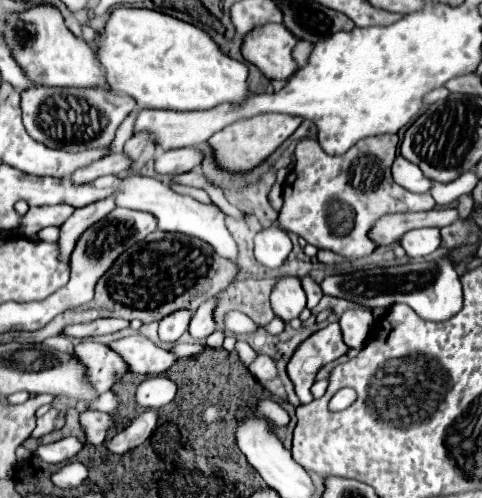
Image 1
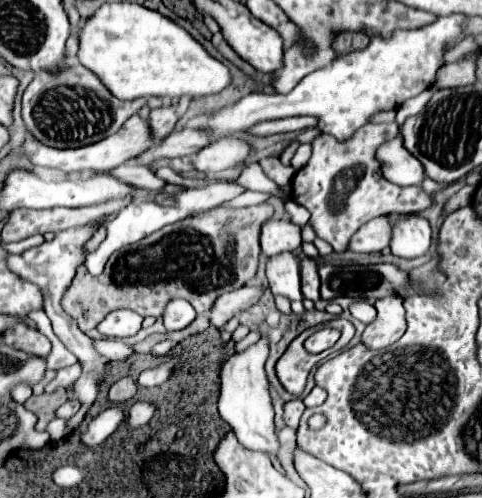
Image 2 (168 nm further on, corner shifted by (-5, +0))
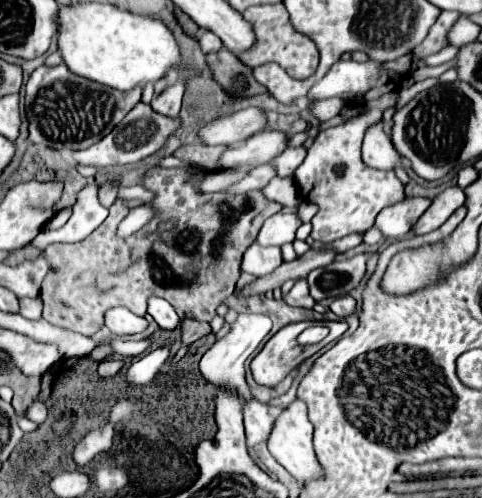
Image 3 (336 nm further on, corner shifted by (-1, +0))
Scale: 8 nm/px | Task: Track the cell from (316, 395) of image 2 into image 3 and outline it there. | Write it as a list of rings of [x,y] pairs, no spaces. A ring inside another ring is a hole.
[[[295,400],[293,404],[287,406],[287,410],[277,418],[273,432],[269,436],[269,452],[271,456],[297,480],[297,482],[313,482],[313,480],[321,480],[325,476],[321,464],[317,462],[313,444],[311,444],[311,434],[313,434],[313,426],[307,418],[307,404],[301,400]]]

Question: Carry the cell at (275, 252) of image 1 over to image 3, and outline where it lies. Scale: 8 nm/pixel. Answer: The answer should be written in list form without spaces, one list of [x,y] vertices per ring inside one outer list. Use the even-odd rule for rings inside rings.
[[[295,212],[287,214],[273,214],[265,220],[265,224],[259,230],[257,244],[261,246],[283,246],[287,242],[295,240],[295,230],[301,226],[301,220]]]

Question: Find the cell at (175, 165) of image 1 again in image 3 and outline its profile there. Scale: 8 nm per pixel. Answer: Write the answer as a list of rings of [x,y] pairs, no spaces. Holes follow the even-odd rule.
[[[259,132],[227,148],[219,164],[221,168],[255,168],[259,164],[271,162],[277,154],[287,148],[287,136],[283,132]]]

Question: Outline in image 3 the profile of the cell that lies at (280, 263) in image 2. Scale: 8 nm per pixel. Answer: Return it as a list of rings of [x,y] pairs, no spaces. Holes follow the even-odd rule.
[[[251,244],[243,256],[241,268],[257,278],[271,274],[279,264],[283,262],[281,258],[281,248],[263,248],[259,244]]]

